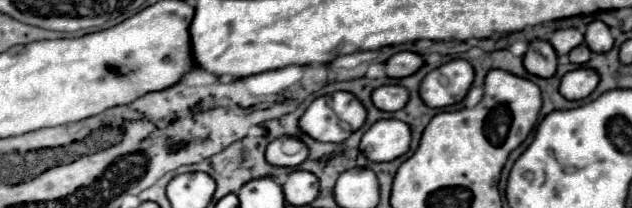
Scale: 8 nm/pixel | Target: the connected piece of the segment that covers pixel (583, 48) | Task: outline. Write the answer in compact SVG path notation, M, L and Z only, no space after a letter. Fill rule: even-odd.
M581 43L581 45L577 45L575 49L569 51L569 61L571 63L577 63L577 65L583 65L583 63L589 61L589 55L591 55L589 47L585 43Z

